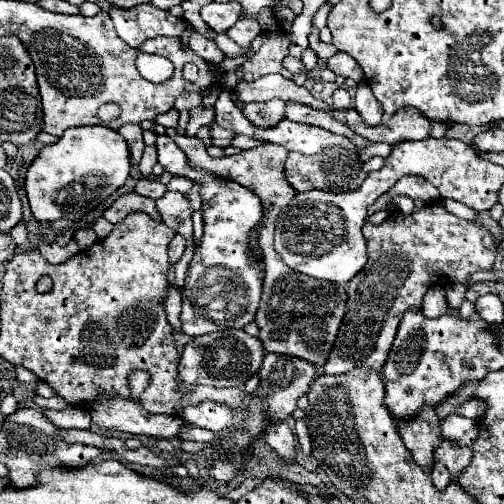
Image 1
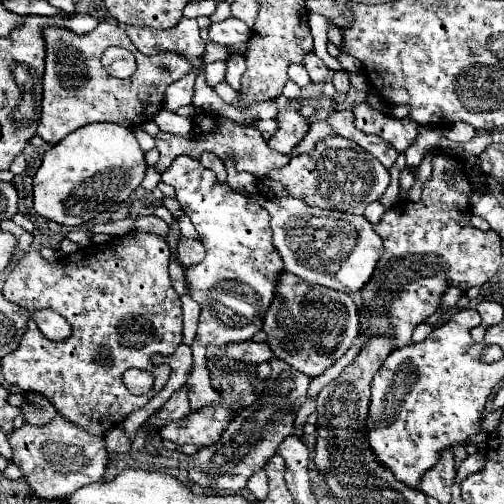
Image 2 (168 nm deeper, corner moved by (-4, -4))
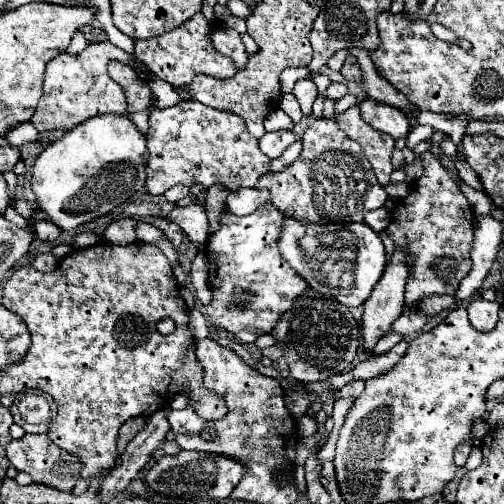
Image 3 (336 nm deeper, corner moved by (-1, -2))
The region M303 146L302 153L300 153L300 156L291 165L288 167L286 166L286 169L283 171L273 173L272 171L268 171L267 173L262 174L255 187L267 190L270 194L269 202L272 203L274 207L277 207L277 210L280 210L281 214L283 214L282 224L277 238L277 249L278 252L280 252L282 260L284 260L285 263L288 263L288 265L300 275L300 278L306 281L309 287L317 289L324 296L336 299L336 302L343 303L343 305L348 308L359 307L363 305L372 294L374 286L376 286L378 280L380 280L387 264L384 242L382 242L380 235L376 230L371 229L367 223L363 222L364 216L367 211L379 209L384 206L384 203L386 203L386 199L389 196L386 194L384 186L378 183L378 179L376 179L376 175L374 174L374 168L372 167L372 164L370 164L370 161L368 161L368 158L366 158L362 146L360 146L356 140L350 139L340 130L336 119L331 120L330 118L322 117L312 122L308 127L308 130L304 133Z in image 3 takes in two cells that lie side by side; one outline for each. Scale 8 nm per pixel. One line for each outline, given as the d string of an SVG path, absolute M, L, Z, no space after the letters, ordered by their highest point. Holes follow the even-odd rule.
M322 117L312 122L304 133L303 146L302 153L291 165L286 166L283 171L268 171L262 174L255 185L256 188L269 192L269 202L277 207L281 214L292 215L292 218L300 219L301 222L363 222L367 211L385 205L389 196L384 186L378 183L374 168L366 158L362 146L340 130L336 119Z
M283 214L277 249L309 287L336 299L348 308L367 301L387 264L384 242L376 230L364 222L301 222Z

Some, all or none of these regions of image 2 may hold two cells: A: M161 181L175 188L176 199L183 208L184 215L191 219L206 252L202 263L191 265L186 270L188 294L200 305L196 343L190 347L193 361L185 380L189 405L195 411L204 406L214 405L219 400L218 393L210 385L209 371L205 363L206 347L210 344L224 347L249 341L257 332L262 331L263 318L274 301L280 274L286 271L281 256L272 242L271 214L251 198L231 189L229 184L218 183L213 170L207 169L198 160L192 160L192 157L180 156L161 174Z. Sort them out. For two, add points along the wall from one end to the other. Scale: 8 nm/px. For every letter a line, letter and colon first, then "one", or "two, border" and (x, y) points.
A: one

